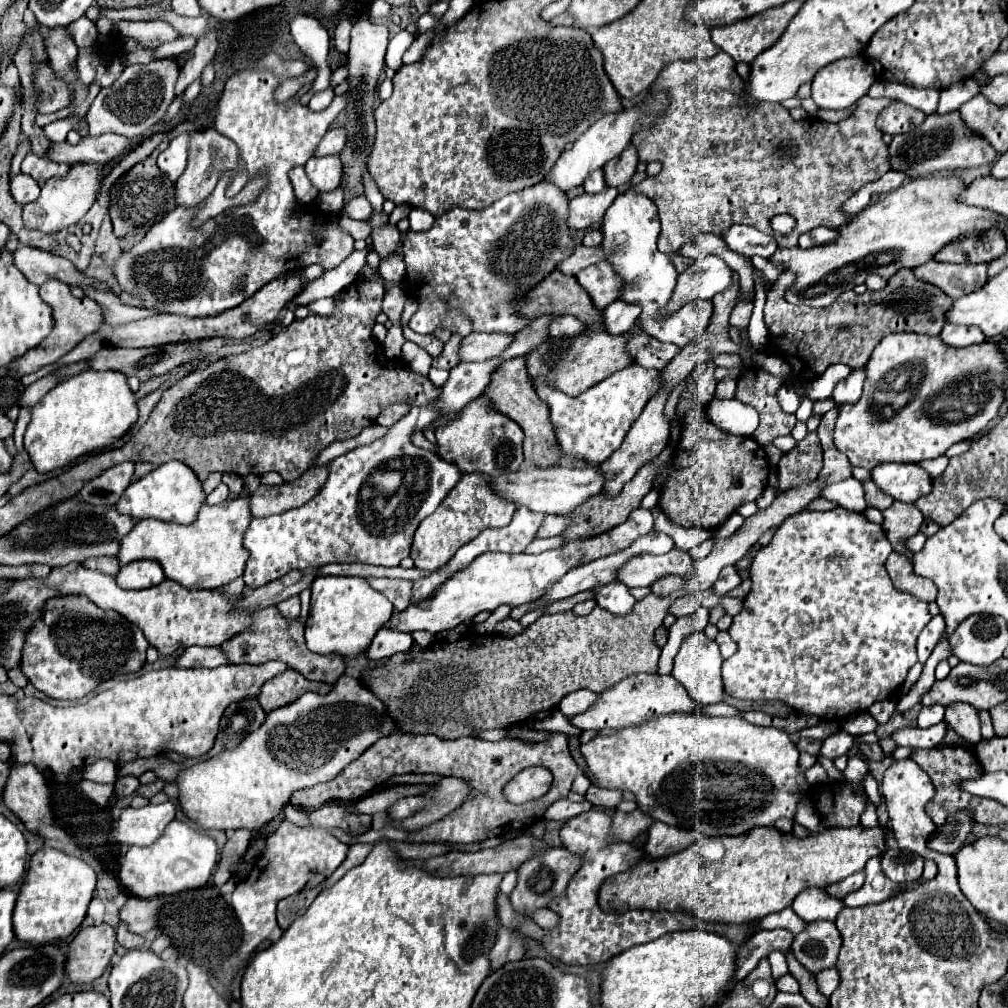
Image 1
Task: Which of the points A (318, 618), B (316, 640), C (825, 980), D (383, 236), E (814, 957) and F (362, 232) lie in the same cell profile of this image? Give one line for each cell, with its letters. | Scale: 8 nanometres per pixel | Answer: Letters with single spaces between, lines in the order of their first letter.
A B
C
D
E
F

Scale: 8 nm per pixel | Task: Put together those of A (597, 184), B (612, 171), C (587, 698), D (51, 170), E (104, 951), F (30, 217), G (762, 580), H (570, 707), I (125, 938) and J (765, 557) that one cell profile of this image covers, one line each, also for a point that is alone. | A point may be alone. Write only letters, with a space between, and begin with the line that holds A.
A
B
C H
D
E
F
G J
I

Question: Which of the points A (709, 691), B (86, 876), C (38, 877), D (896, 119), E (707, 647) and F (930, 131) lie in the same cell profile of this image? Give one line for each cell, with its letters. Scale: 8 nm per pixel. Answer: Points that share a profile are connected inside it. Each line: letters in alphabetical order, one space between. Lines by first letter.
A E
B C
D
F

